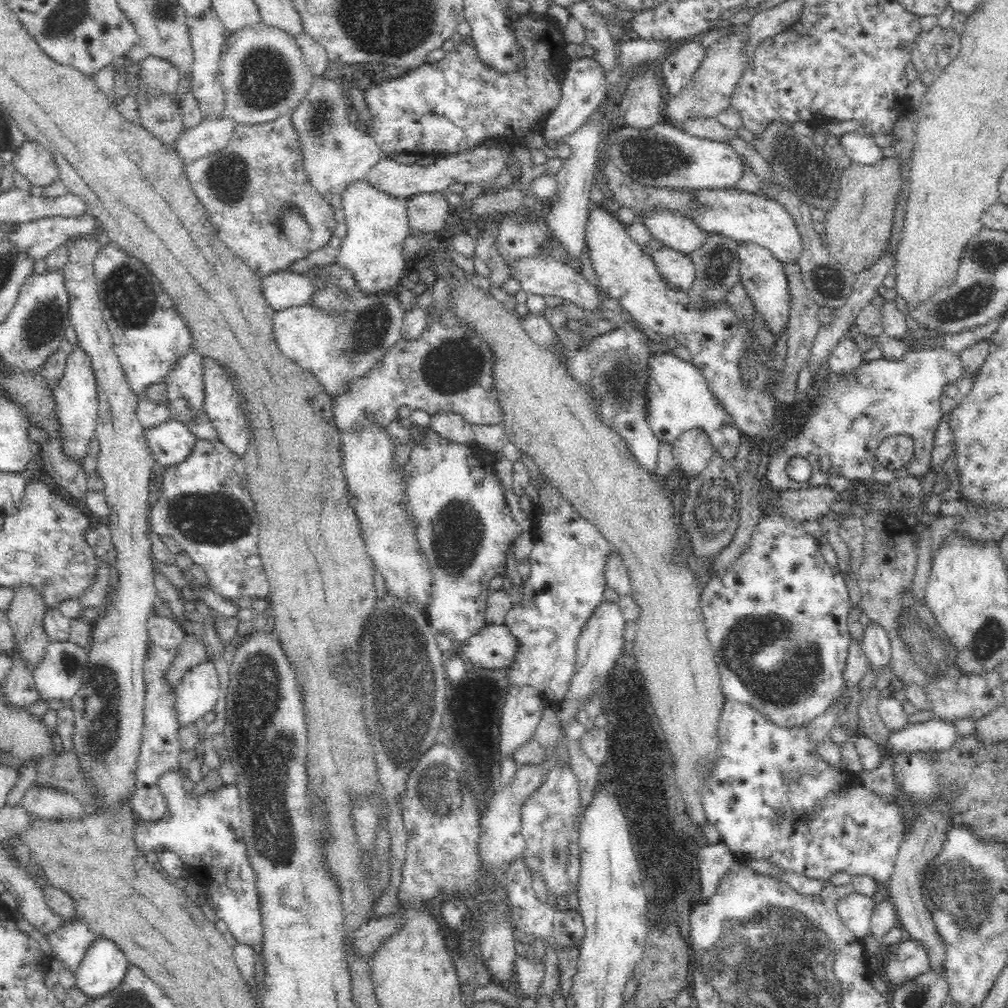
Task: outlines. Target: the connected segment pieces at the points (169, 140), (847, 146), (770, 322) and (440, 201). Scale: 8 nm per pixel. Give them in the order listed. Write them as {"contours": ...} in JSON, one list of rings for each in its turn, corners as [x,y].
{"contours":[[[[127,55],[120,56],[114,60],[113,67],[115,71],[126,78],[126,86],[128,86],[128,92],[137,107],[135,108],[135,116],[137,116],[137,123],[152,133],[158,140],[162,141],[164,145],[169,148],[176,149],[178,140],[188,132],[188,128],[184,126],[184,112],[182,112],[182,106],[180,106],[180,100],[178,100],[178,92],[162,91],[161,93],[152,93],[152,89],[146,87],[146,81],[144,81],[144,73],[142,73],[142,61],[136,62],[136,60],[130,60]]],[[[844,132],[839,139],[851,163],[876,164],[884,157],[882,148],[876,145],[875,139],[864,132]]],[[[753,242],[739,243],[739,282],[746,290],[748,298],[753,302],[756,314],[766,324],[766,330],[774,336],[780,338],[788,330],[788,322],[791,310],[791,296],[785,272],[783,271],[783,262],[780,262],[767,248]]],[[[444,193],[416,194],[406,199],[410,234],[436,234],[449,221],[452,210]]]]}

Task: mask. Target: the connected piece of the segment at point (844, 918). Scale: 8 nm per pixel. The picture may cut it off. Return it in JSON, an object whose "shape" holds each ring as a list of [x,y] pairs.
{"shape":[[[850,891],[837,898],[836,911],[844,926],[847,926],[860,940],[869,932],[869,923],[875,902],[866,894]]]}

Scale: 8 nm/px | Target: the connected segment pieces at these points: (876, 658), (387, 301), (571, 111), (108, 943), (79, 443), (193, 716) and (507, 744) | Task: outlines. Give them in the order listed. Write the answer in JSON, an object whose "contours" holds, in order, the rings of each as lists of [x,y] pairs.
{"contours":[[[[870,620],[868,626],[864,628],[863,638],[861,646],[867,660],[878,670],[890,665],[891,641],[884,625]]],[[[392,291],[360,293],[335,309],[312,303],[283,308],[274,314],[274,336],[287,358],[306,368],[331,396],[340,395],[402,339],[405,316],[406,308]]],[[[593,53],[592,56],[576,58],[576,60],[571,59],[564,76],[561,76],[562,98],[560,98],[560,105],[546,118],[544,128],[542,128],[542,136],[546,144],[554,140],[561,141],[562,138],[575,133],[583,126],[584,120],[598,109],[598,106],[600,106],[605,97],[605,93],[608,91],[607,72],[608,70],[600,65],[596,53]]],[[[97,937],[74,972],[75,987],[89,998],[102,998],[120,986],[129,965],[114,941]]],[[[77,343],[72,352],[67,354],[66,368],[62,378],[56,382],[53,388],[54,399],[57,400],[58,417],[63,424],[63,442],[66,453],[74,453],[82,460],[89,453],[90,441],[95,438],[99,412],[99,395],[97,390],[97,376],[93,370],[90,355],[84,351],[84,347]]],[[[199,662],[190,667],[179,680],[176,688],[176,713],[180,726],[195,722],[214,710],[216,701],[223,696],[220,678],[214,663]]],[[[507,686],[500,720],[500,752],[503,758],[514,758],[516,750],[536,736],[546,702],[533,688]]]]}

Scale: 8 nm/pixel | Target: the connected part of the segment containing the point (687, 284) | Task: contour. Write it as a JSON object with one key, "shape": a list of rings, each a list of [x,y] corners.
{"shape":[[[662,247],[652,251],[651,260],[659,277],[676,292],[688,292],[695,279],[695,268],[690,262],[689,255],[677,250]]]}

